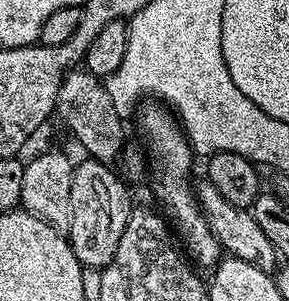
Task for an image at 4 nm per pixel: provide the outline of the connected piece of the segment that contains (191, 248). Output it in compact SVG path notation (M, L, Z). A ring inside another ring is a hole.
M149 101L136 112L136 119L137 127L141 130L142 137L145 138L144 150L151 163L151 158L153 158L153 163L157 166L157 176L153 179L153 191L157 194L158 201L161 202L160 210L163 212L164 218L171 224L184 254L198 268L215 268L221 262L223 252L215 233L211 233L211 225L207 225L207 217L197 203L194 182L189 181L189 174L193 171L195 152L189 146L189 139L181 130L181 124L176 114L164 102Z

